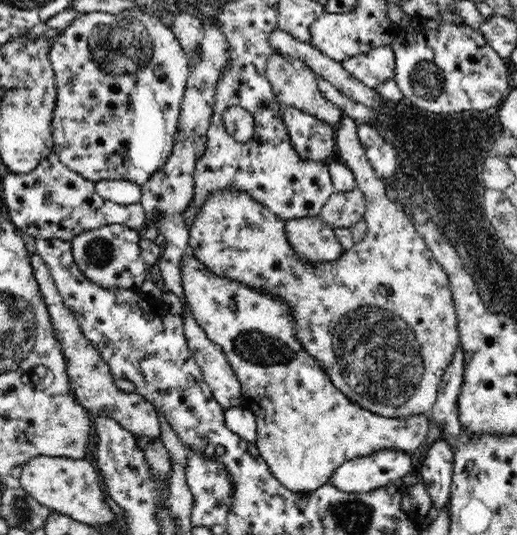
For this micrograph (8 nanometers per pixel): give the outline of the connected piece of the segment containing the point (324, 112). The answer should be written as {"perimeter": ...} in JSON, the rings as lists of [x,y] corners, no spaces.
{"perimeter":[[[271,54],[267,60],[267,78],[269,84],[273,86],[273,98],[277,100],[277,106],[281,110],[299,110],[303,114],[315,116],[331,126],[339,124],[343,120],[343,112],[337,104],[333,104],[331,100],[327,100],[319,88],[319,80],[317,74],[301,60],[293,58],[293,56],[285,56],[285,54]]]}

